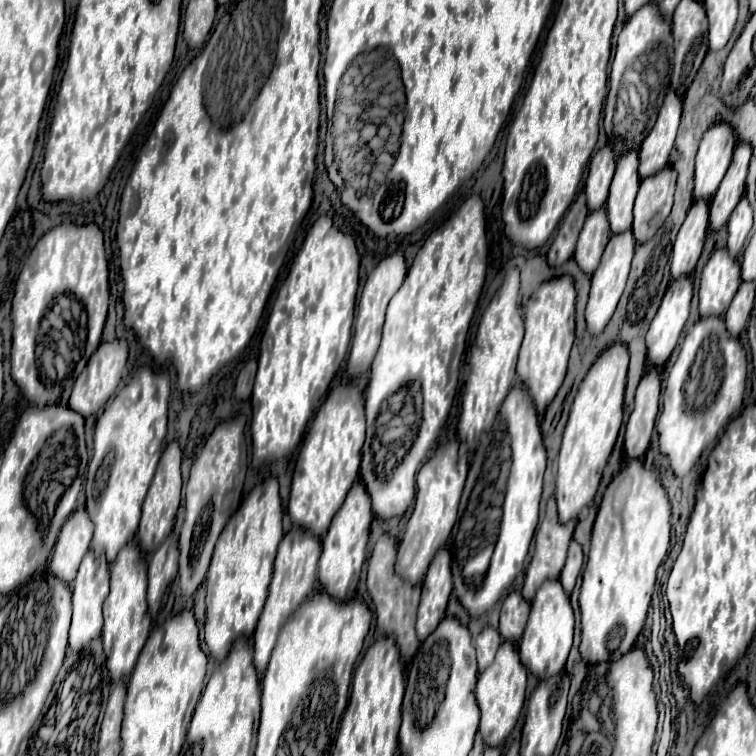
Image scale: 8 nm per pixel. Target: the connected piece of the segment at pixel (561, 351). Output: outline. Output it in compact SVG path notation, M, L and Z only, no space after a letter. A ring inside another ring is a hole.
M560 276L554 280L544 282L528 300L524 308L524 342L520 348L520 360L518 360L518 378L528 388L528 394L532 396L532 402L538 410L538 414L544 414L548 404L554 400L556 392L560 390L566 370L568 370L568 358L574 344L574 328L576 328L576 290L570 276Z

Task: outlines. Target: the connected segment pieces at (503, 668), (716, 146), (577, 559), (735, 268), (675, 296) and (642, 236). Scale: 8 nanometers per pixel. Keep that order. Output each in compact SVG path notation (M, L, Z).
M502 642L498 648L496 660L492 666L488 666L480 676L478 676L478 686L476 686L476 700L482 710L482 720L480 720L480 734L484 738L484 744L490 748L498 748L506 742L510 732L514 730L518 716L524 708L526 700L526 682L528 682L528 672L520 664L520 656L510 642Z
M720 122L708 128L696 154L694 174L694 200L710 200L724 178L732 154L736 148L736 136L730 124Z
M572 540L570 544L570 550L568 550L568 558L566 558L566 564L560 572L560 582L564 586L564 590L568 594L572 594L574 586L576 586L576 580L578 580L578 574L582 570L582 564L584 564L584 552L582 552L582 546Z
M716 250L702 272L700 314L724 316L740 282L740 264L726 250Z
M690 276L678 278L670 284L664 300L652 320L648 330L648 364L656 370L662 370L668 358L672 356L684 324L688 320L692 300L692 280Z
M668 166L656 176L644 178L634 204L634 238L636 242L650 240L664 224L672 210L676 188L676 172Z

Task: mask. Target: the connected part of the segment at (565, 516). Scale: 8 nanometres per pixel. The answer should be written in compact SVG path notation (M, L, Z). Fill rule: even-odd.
M614 344L596 358L574 398L558 456L558 476L556 476L556 502L558 502L558 518L562 524L578 518L578 514L596 496L602 472L608 464L608 458L618 438L618 430L622 426L626 372L628 372L628 350L622 344Z

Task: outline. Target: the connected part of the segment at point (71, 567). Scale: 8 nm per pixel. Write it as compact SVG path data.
M84 508L76 510L64 524L50 560L52 574L64 584L72 584L72 580L76 578L80 560L90 550L92 532L94 524Z

